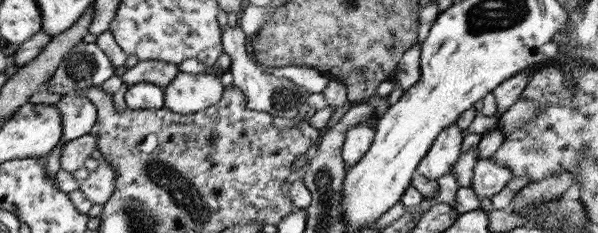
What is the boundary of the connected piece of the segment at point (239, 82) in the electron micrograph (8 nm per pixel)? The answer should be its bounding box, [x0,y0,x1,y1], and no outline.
[221,23,308,121]

